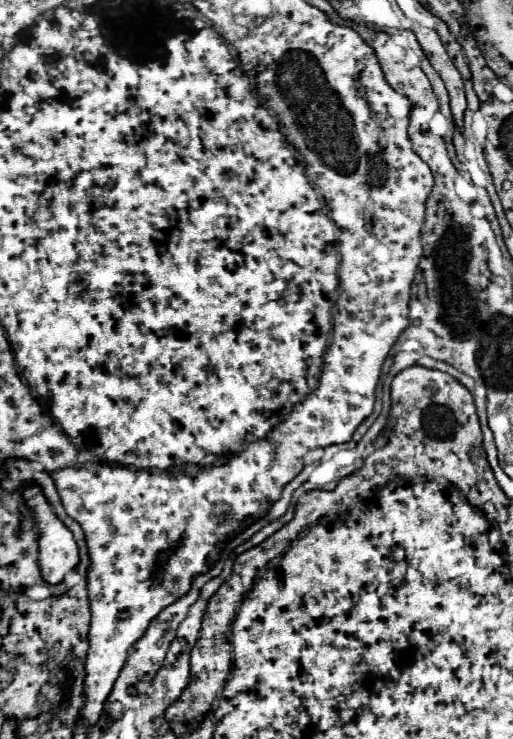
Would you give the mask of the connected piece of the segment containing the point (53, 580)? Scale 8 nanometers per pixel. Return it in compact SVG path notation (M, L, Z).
M29 482L23 486L23 498L27 502L27 506L33 512L35 518L35 526L37 526L37 544L39 544L39 570L41 570L41 578L47 584L59 584L63 582L65 574L71 572L77 562L79 562L79 554L77 554L77 544L73 540L73 534L69 532L69 528L55 516L51 504L47 502L43 488L35 482Z

